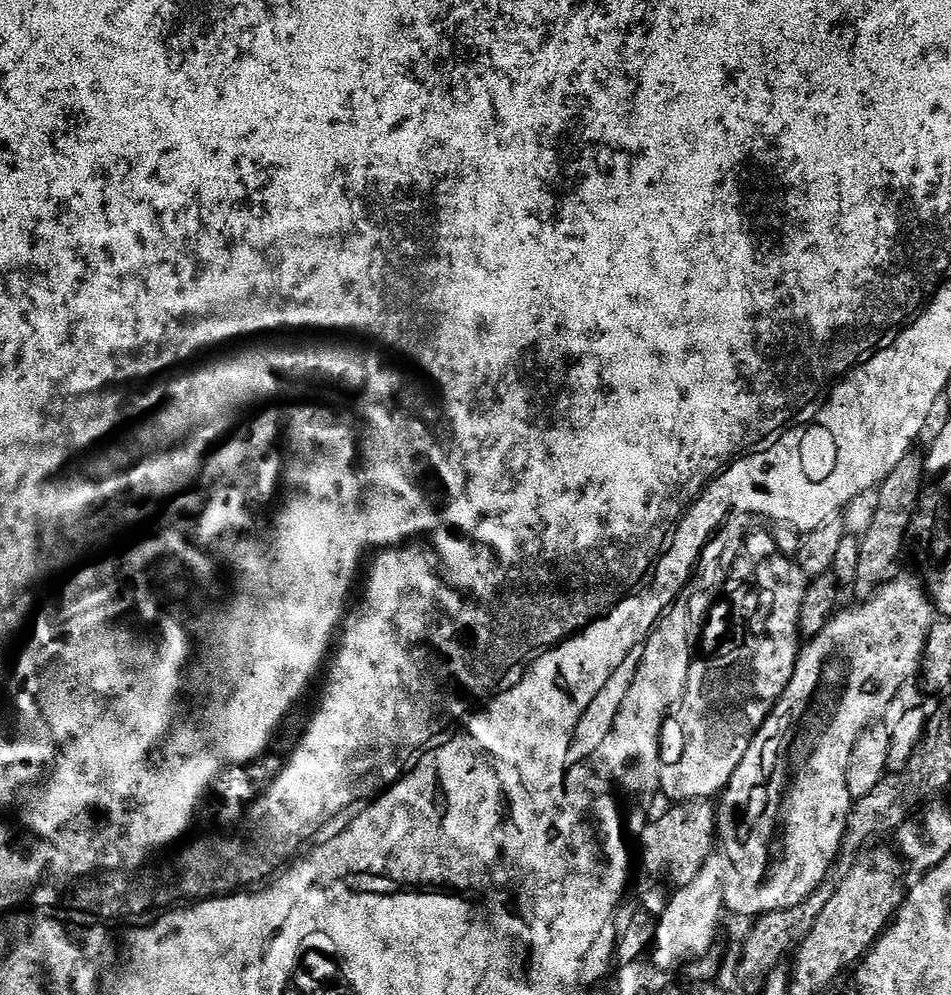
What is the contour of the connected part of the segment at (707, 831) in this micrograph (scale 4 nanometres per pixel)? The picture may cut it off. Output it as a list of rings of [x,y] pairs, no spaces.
[[[711,799],[679,801],[660,818],[648,823],[640,834],[642,864],[650,874],[668,874],[673,885],[682,887],[694,880],[716,846],[716,809]]]

